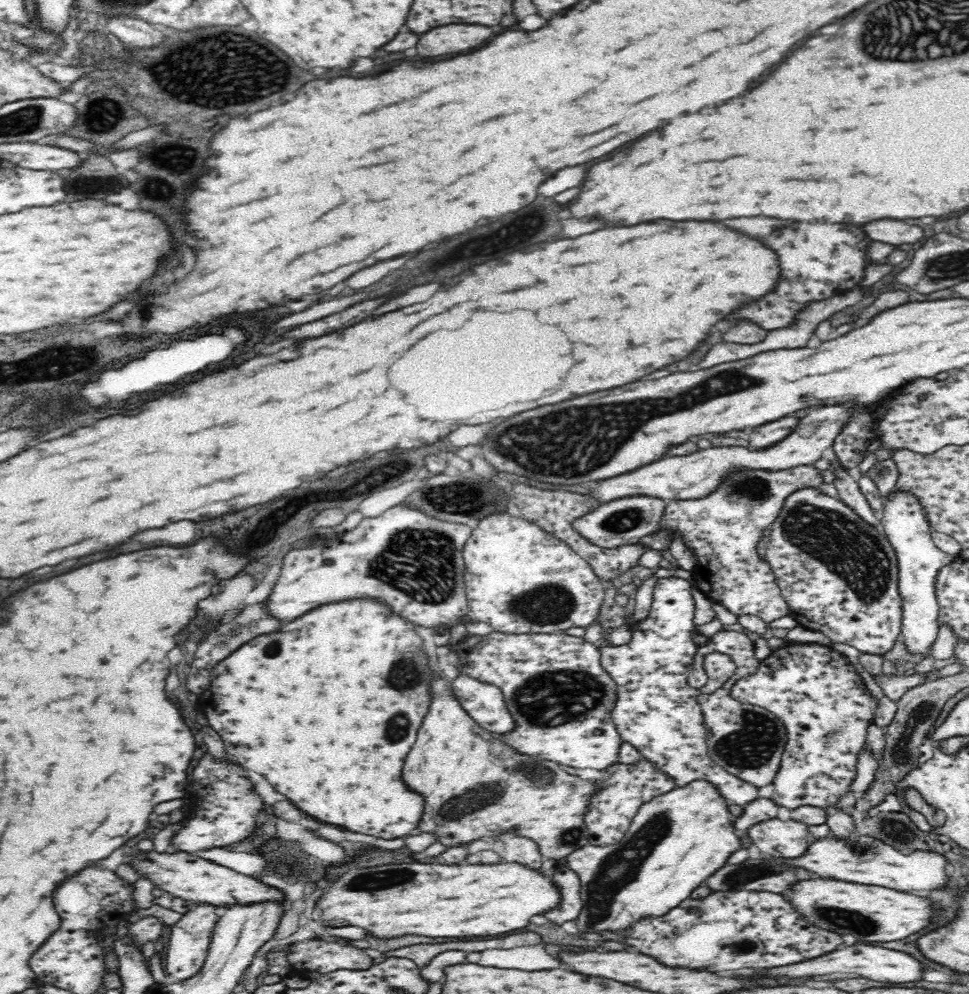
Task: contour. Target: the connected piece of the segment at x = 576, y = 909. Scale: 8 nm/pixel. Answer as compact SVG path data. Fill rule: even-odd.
M566 860L556 862L556 872L552 880L558 886L562 884L562 900L558 908L552 908L550 912L544 914L550 921L561 925L568 920L577 920L583 906L580 896L581 882L578 878L578 873L566 866Z

